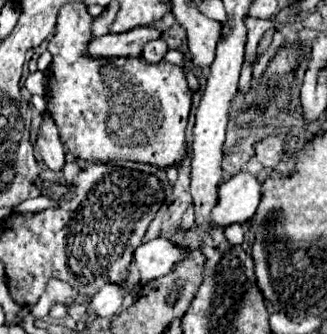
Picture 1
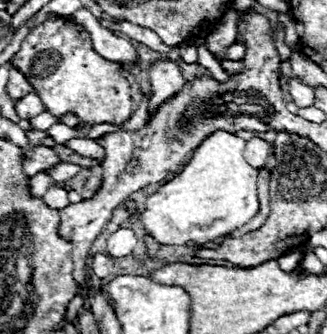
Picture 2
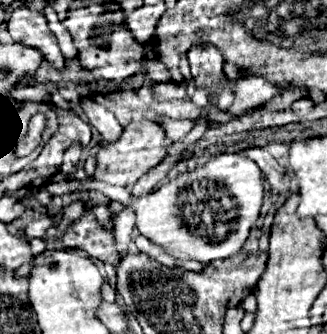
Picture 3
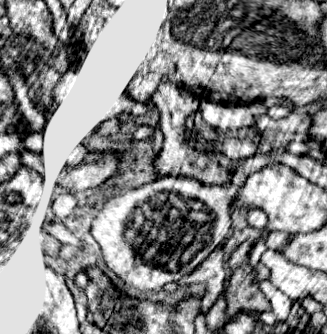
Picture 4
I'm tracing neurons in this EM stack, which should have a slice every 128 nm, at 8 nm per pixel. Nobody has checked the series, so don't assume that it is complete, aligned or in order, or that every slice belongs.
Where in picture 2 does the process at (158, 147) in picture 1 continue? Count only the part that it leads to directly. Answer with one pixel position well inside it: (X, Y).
(58, 58)

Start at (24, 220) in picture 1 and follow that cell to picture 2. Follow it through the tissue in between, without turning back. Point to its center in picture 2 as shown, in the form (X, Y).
(252, 100)

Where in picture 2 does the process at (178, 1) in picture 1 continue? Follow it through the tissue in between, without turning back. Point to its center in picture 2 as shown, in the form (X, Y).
(60, 173)

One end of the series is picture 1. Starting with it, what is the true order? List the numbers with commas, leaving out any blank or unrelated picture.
1, 2, 3, 4

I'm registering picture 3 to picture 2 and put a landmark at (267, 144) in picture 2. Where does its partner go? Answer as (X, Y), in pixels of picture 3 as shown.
(147, 257)

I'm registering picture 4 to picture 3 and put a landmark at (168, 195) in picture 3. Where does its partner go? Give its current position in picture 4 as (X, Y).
(130, 207)

